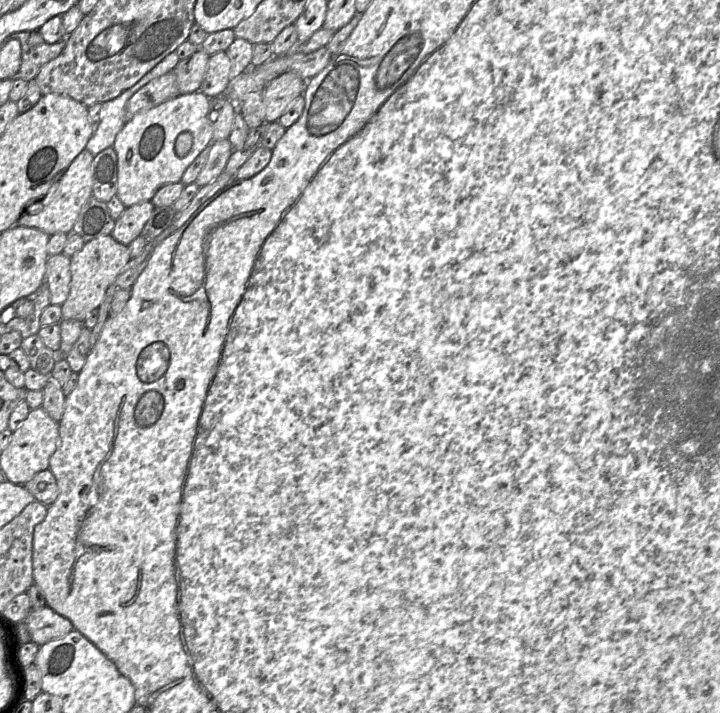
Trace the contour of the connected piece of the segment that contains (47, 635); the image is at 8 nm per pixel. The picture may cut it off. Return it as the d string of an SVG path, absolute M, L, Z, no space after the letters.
M47 605L41 609L31 609L25 623L32 641L39 646L62 638L74 629L67 618Z

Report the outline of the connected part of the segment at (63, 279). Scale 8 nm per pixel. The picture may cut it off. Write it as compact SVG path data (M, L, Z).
M64 253L49 256L46 263L45 283L50 290L50 304L61 306L70 292L70 257Z

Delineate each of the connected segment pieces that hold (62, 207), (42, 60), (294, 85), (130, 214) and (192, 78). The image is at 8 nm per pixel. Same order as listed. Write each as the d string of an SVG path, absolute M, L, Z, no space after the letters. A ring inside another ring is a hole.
M86 148L81 151L78 156L72 161L68 169L61 177L58 184L55 184L47 193L47 198L43 198L42 202L39 202L37 206L33 204L25 207L25 213L23 213L17 221L17 225L23 227L31 227L39 229L49 236L57 233L70 234L73 233L73 226L81 212L82 207L92 197L92 161L94 155Z
M38 31L17 32L8 36L3 43L17 40L21 46L21 65L17 73L7 79L30 81L36 78L40 69L63 51L66 39L48 44Z
M286 72L264 88L265 123L276 122L290 105L303 95L307 80L295 72Z
M143 201L126 207L121 216L115 220L111 236L128 247L136 237L141 235L154 207L151 201Z
M202 48L190 57L180 60L173 72L176 75L180 94L201 91L210 55Z

